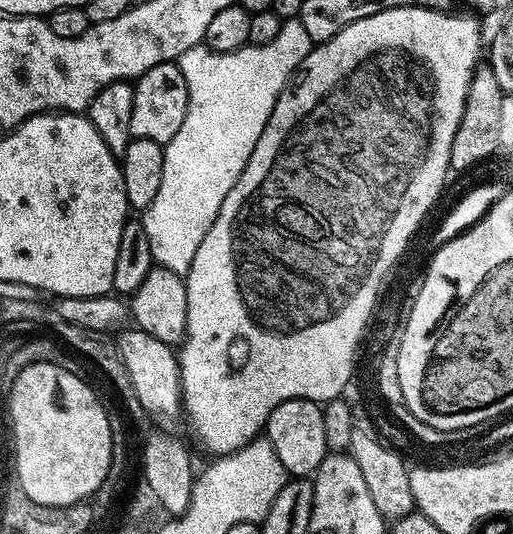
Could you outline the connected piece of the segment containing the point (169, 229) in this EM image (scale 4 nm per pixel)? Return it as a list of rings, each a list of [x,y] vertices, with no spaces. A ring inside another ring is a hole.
[[[286,18],[271,44],[246,44],[231,52],[215,52],[202,44],[183,52],[179,65],[189,89],[187,116],[183,116],[179,132],[164,143],[163,184],[159,184],[155,200],[143,212],[156,265],[182,276],[189,273],[195,248],[203,244],[203,236],[227,192],[231,192],[251,152],[255,152],[255,144],[259,144],[259,136],[263,136],[289,77],[314,45],[300,18]]]

